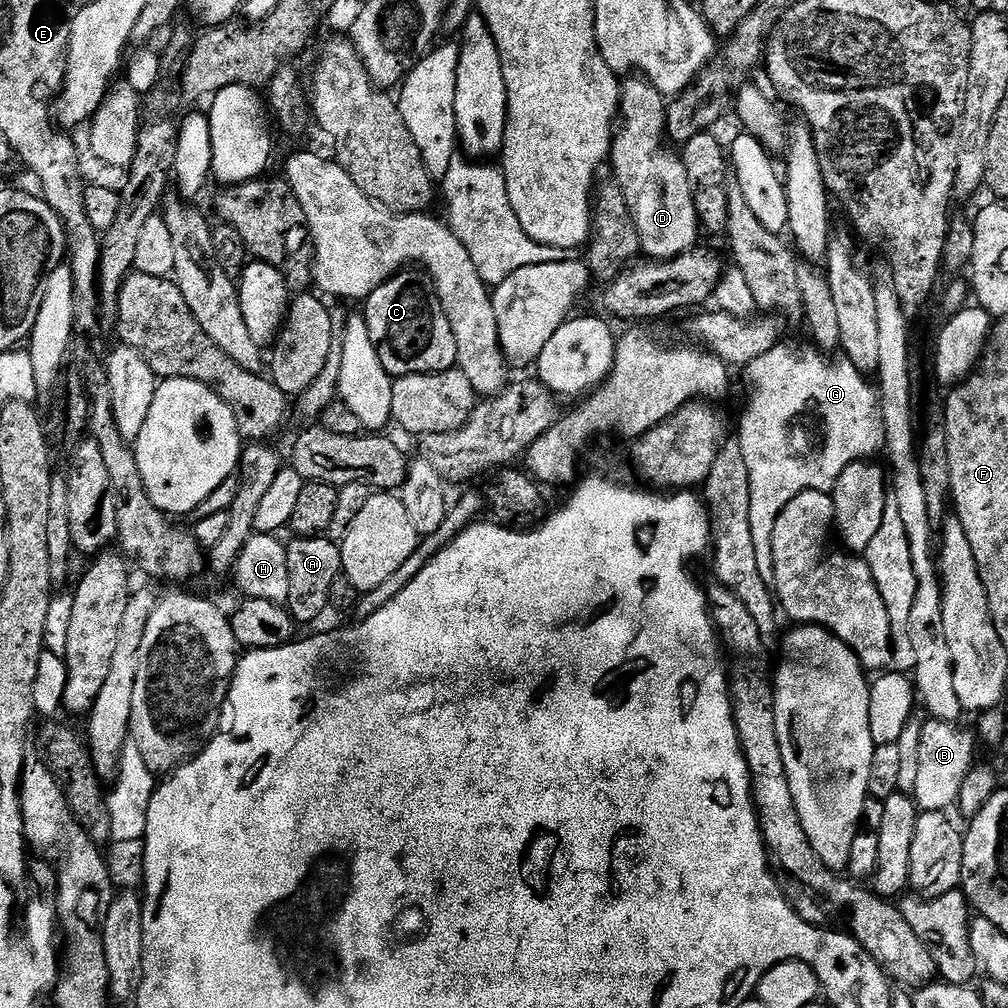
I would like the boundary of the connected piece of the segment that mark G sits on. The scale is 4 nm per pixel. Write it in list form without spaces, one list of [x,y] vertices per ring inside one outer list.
[[[777,346],[774,350],[762,354],[762,358],[754,358],[754,362],[747,364],[748,405],[744,408],[744,417],[740,420],[740,433],[738,433],[738,439],[742,446],[742,458],[746,458],[746,470],[750,470],[750,534],[754,537],[754,550],[758,554],[758,574],[762,574],[762,582],[766,582],[770,586],[774,585],[774,546],[772,543],[774,542],[774,522],[778,522],[778,514],[782,514],[782,510],[786,510],[786,506],[794,498],[798,498],[798,494],[802,494],[806,490],[831,493],[842,470],[846,470],[846,466],[867,461],[869,458],[875,457],[872,455],[879,448],[881,451],[885,447],[880,394],[874,387],[873,381],[872,384],[868,381],[871,379],[865,373],[859,372],[846,358],[832,361],[832,358],[812,346],[807,346],[808,348],[802,349],[801,352],[796,348],[784,347]]]

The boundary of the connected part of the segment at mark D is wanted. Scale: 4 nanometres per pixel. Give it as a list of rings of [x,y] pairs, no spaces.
[[[628,79],[622,84],[610,168],[612,164],[612,172],[616,175],[613,176],[614,183],[622,190],[628,213],[638,230],[641,253],[654,260],[673,260],[675,256],[697,247],[701,213],[694,202],[683,159],[677,153],[675,156],[671,152],[673,149],[666,143],[666,97],[646,79]]]

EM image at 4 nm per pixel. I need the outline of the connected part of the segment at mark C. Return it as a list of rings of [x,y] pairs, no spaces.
[[[397,272],[368,296],[363,308],[368,333],[389,376],[427,376],[430,372],[447,372],[457,367],[454,330],[450,330],[450,322],[427,272]]]

